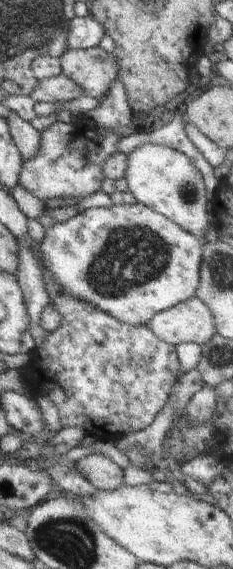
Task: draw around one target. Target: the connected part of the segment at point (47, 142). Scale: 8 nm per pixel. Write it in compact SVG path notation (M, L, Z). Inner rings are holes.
M78 115L77 119L68 123L55 121L38 133L41 151L32 159L24 161L19 185L42 200L46 206L52 201L55 204L78 203L82 198L102 190L102 182L106 178L103 172L104 162L119 152L117 142L120 136L117 131L97 127L87 115Z

